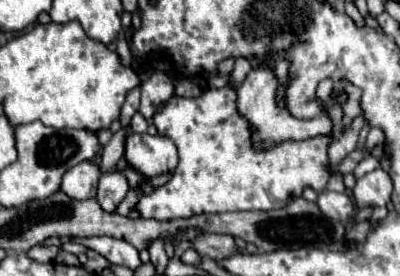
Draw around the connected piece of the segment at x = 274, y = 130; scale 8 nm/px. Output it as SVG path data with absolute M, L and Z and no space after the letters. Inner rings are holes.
M257 65L247 73L247 79L241 83L239 91L237 91L237 105L239 105L239 113L243 113L243 117L247 117L255 129L253 133L253 141L255 147L271 147L275 143L281 141L303 141L321 133L329 133L331 131L331 123L327 121L327 127L323 127L325 119L319 121L301 121L295 119L289 109L287 109L287 101L277 101L277 87L279 87L279 79L275 75L275 69L267 67L267 65Z

